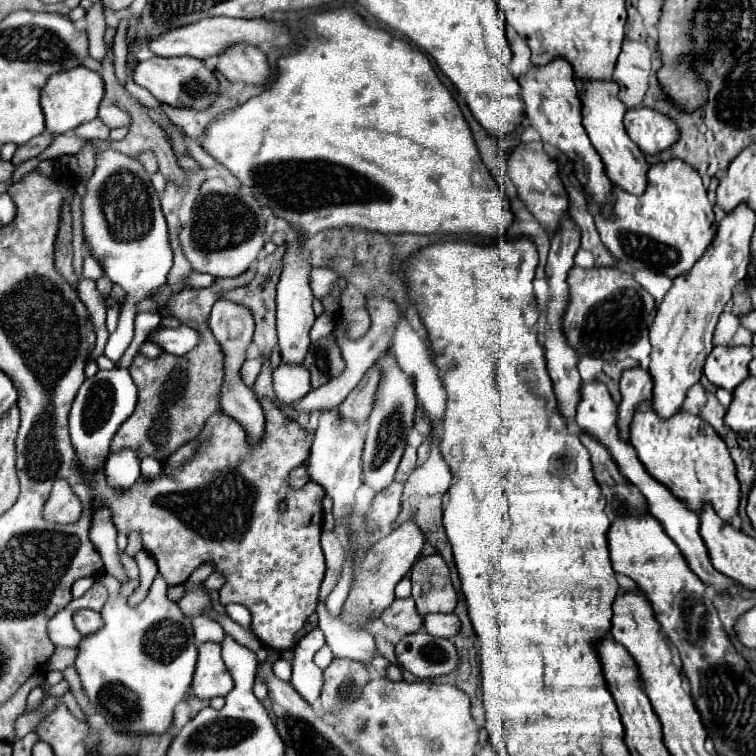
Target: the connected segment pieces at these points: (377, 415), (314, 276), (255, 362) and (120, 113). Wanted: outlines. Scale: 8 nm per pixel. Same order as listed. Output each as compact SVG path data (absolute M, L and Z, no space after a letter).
M387 351L379 361L379 367L383 371L377 397L373 403L373 411L367 421L367 433L365 433L365 449L363 449L363 483L367 483L377 493L389 487L395 479L395 471L399 467L407 433L415 419L415 391L413 391L413 379L405 375L397 363L391 351Z
M315 267L311 271L311 287L313 287L315 299L323 299L327 293L331 293L339 277L341 277L339 271L333 271L327 267Z
M257 357L257 359L247 359L247 361L243 363L241 377L243 377L243 381L245 381L249 387L255 383L255 377L257 377L259 369L261 369L261 357Z
M101 105L99 107L99 117L109 129L129 127L129 123L131 123L131 117L123 109L119 109L117 105Z

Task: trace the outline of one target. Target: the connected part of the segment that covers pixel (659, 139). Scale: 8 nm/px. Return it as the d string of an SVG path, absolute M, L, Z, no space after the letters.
M647 107L629 109L625 113L623 123L631 141L637 143L637 147L645 155L661 153L663 149L671 147L679 135L673 121L669 121L665 115Z

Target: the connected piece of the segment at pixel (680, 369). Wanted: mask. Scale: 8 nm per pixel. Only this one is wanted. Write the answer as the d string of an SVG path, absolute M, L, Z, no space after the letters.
M739 203L739 207L735 207L735 211L731 211L731 215L725 215L721 219L717 235L715 235L711 247L705 251L705 255L691 267L691 271L673 279L673 287L669 289L669 293L665 295L665 299L661 301L661 305L657 309L653 325L649 327L649 341L653 347L649 373L653 377L651 405L653 405L653 411L661 419L671 419L673 415L677 415L681 411L687 391L695 383L699 383L699 379L703 375L703 363L713 349L713 329L717 325L717 319L723 313L725 305L731 301L733 291L739 285L739 281L747 275L747 263L749 263L747 245L751 245L753 229L755 229L755 211L751 211L749 207L743 207L743 203Z

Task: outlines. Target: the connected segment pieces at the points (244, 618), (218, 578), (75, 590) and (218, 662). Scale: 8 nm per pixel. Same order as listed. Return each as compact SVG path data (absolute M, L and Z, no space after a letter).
M229 604L226 607L227 615L235 622L242 624L242 627L251 629L252 617L249 610L243 605Z
M211 573L207 579L205 579L205 583L203 583L203 589L207 591L207 593L211 593L211 591L219 591L221 587L223 587L223 575L221 573Z
M87 577L87 579L79 579L79 581L75 581L73 583L73 587L71 587L71 593L73 593L73 599L77 599L77 597L83 597L85 595L85 591L93 585L93 577Z
M201 643L193 675L193 695L199 699L225 697L233 689L233 679L221 659L217 643Z

